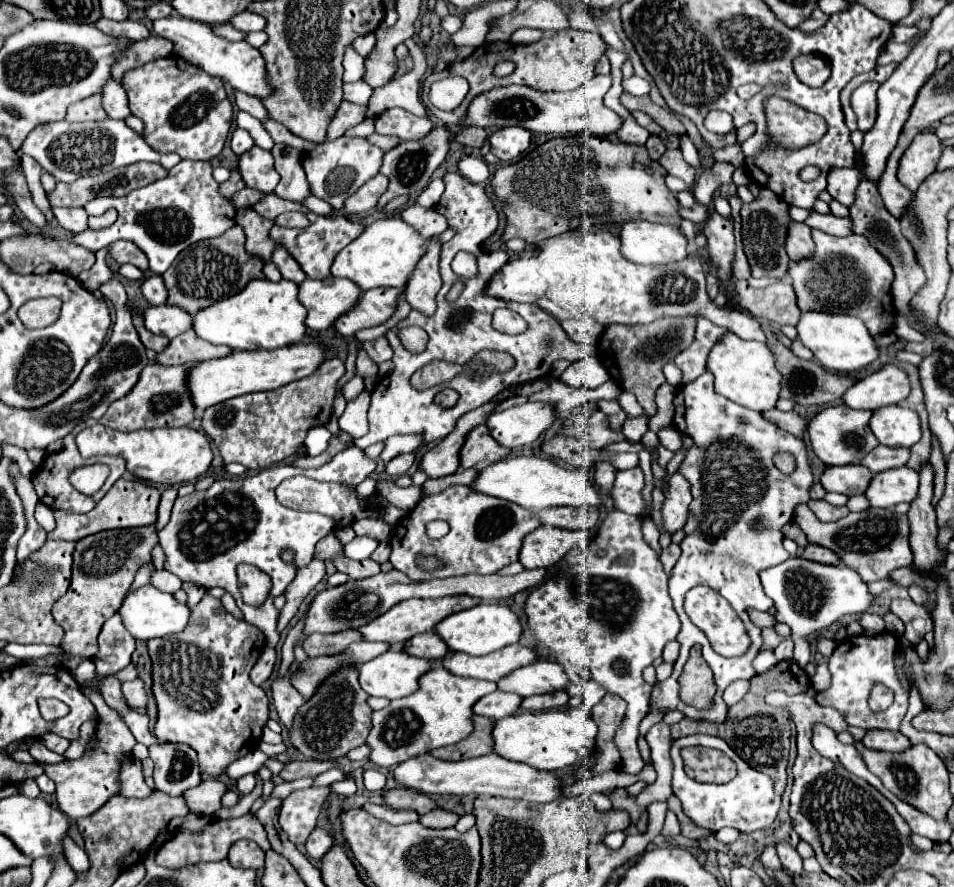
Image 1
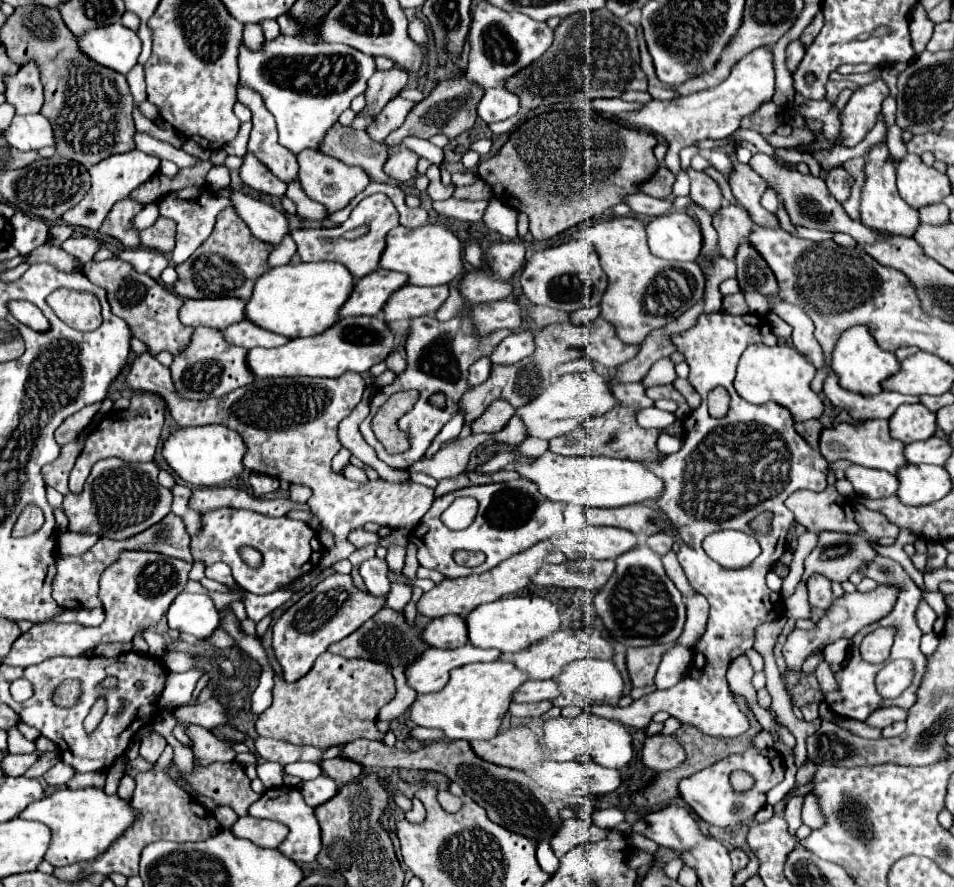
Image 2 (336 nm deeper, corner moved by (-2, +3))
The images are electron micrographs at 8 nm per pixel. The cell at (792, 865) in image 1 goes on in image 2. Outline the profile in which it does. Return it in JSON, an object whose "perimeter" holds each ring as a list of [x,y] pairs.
{"perimeter":[[[796,796],[784,808],[784,818],[786,818],[788,826],[790,826],[790,832],[796,832],[802,826],[802,818],[800,818],[802,802],[804,802],[804,796]]]}

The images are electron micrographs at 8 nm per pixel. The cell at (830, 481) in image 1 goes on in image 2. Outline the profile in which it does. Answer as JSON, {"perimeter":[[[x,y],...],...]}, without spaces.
{"perimeter":[[[850,466],[846,470],[846,478],[852,482],[856,494],[864,498],[888,498],[898,492],[898,478],[882,470]]]}

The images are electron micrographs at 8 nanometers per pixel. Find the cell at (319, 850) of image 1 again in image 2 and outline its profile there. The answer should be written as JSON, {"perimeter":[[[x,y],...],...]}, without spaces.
{"perimeter":[[[320,774],[318,778],[304,780],[300,784],[300,792],[302,792],[306,804],[316,808],[318,804],[324,804],[326,800],[330,800],[330,796],[334,796],[338,792],[338,784],[334,784],[334,780],[330,780],[328,776]]]}

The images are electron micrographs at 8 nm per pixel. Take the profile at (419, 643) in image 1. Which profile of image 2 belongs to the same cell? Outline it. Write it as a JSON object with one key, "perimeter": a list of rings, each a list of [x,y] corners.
{"perimeter":[[[440,616],[434,618],[426,628],[424,628],[424,640],[426,644],[434,648],[458,648],[468,642],[468,628],[466,620],[460,616]]]}

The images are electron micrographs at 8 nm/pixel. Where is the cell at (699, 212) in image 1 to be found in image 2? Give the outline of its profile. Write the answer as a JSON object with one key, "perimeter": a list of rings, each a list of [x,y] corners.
{"perimeter":[[[642,192],[624,196],[624,204],[628,204],[634,214],[638,214],[638,216],[652,216],[652,218],[654,216],[662,216],[662,214],[666,214],[666,212],[670,212],[674,208],[670,202],[646,196]]]}

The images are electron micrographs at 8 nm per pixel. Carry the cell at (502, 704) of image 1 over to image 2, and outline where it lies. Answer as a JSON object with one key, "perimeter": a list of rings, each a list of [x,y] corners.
{"perimeter":[[[528,680],[514,694],[514,702],[540,702],[554,700],[560,694],[556,680]]]}

